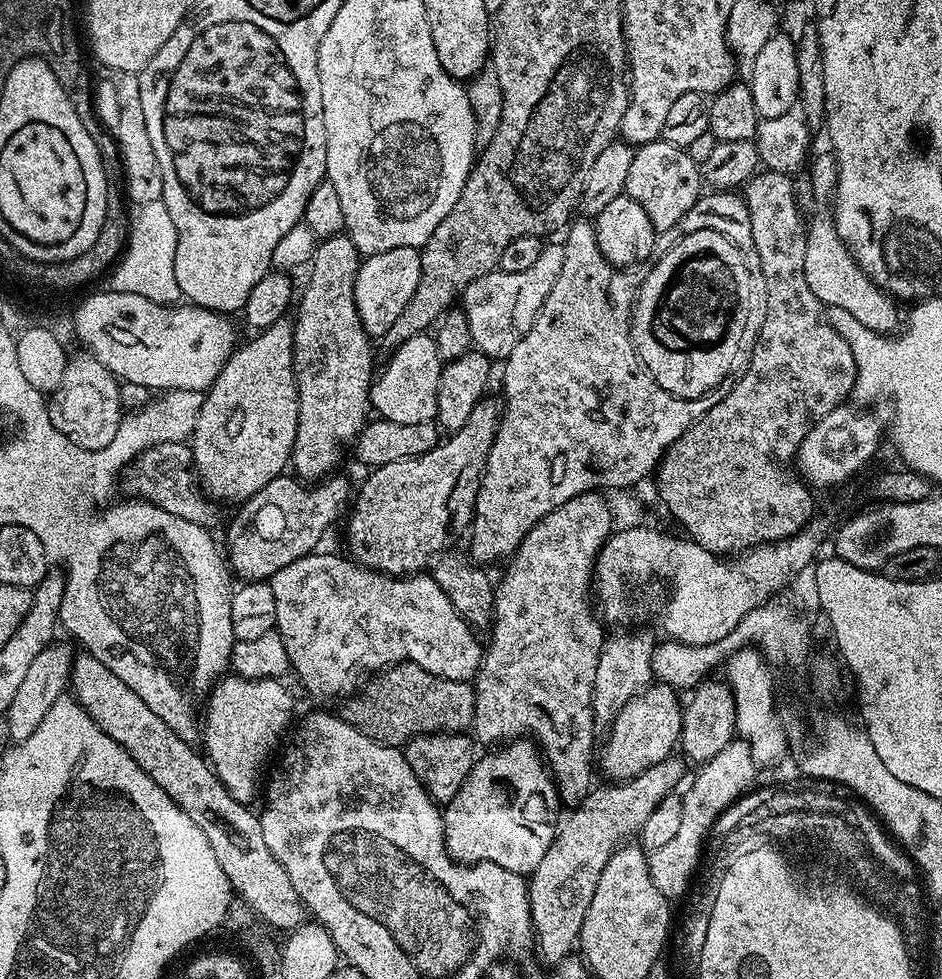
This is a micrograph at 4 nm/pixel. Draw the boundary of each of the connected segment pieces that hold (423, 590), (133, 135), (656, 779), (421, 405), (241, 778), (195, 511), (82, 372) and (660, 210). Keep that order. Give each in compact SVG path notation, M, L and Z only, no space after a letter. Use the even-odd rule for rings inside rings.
M325 550L317 551L310 556L303 556L294 562L290 562L290 566L282 566L282 570L278 570L270 577L270 583L274 590L274 606L276 607L276 619L274 621L275 631L280 633L282 642L286 646L286 654L288 655L288 663L293 673L304 679L304 684L308 688L324 688L328 684L328 680L340 680L355 664L385 664L391 666L393 664L417 664L422 666L422 670L426 670L430 674L440 676L444 680L466 680L471 681L476 673L480 671L482 663L482 644L476 641L473 629L462 615L454 614L451 598L443 592L439 579L435 575L420 576L424 574L385 574L375 571L371 568L357 566L356 562L350 558L343 560L340 556L331 556Z
M111 70L103 73L100 84L94 88L94 103L108 135L112 138L117 150L120 151L120 161L124 167L124 186L129 201L139 206L149 204L161 199L162 166L158 166L158 154L154 154L154 142L146 131L146 114L142 114L142 94L140 93L140 78L134 72L114 72Z
M676 759L658 762L632 780L611 783L610 788L593 787L569 811L572 813L568 821L559 825L554 842L545 847L542 862L538 862L530 874L528 901L532 907L535 947L540 947L550 963L565 959L571 953L568 951L577 947L590 902L594 902L594 890L602 878L606 862L610 862L614 846L627 841L631 832L639 833L654 806L681 787L685 761Z
M421 334L410 338L402 347L391 353L384 373L375 377L370 389L370 404L377 417L413 424L426 422L437 415L436 401L440 388L442 361L440 349L431 335Z
M228 674L213 687L207 697L208 717L205 720L203 717L202 720L202 740L204 736L205 748L203 751L216 776L224 783L225 790L240 804L253 803L260 771L263 770L264 763L271 758L272 751L274 756L282 737L289 731L288 719L292 716L292 696L282 685L280 680L245 680L242 676Z
M171 440L146 449L131 463L125 478L129 495L149 501L175 517L182 517L207 528L214 528L220 518L217 510L219 507L213 501L204 502L194 490L196 482L192 467L192 449L185 441Z
M87 350L81 352L69 359L66 366L66 372L62 374L62 382L51 393L47 401L50 422L70 442L82 446L86 450L102 450L114 442L114 434L118 434L118 426L122 419L120 412L120 388L115 376L98 358ZM120 387L120 388L119 388Z
M661 138L649 144L639 145L634 154L634 162L630 162L624 192L634 198L634 202L638 202L642 210L646 210L657 233L665 232L670 226L678 223L702 195L701 169L697 161L695 164L688 155L685 149L668 144Z

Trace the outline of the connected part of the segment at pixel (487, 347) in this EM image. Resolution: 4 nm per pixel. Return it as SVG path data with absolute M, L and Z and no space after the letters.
M548 242L542 254L538 254L538 262L534 262L534 266L517 272L488 272L468 284L462 293L462 311L468 318L471 343L483 355L506 358L514 346L518 346L520 339L532 328L550 290L554 290L554 282L558 282L558 274L562 274L562 262L566 262L563 243Z

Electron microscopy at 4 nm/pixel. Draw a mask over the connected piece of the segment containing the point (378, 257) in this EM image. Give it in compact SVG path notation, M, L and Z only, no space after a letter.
M395 248L361 259L360 269L354 278L354 302L369 337L383 338L386 330L394 326L398 314L402 314L410 298L414 298L419 277L420 253L415 248Z

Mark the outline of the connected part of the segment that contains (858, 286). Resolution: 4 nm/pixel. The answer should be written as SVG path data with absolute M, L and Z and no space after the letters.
M824 208L811 217L807 227L808 236L806 244L805 271L806 284L813 291L820 303L830 308L840 308L853 314L858 322L862 322L868 329L885 334L895 331L898 322L895 301L883 289L877 287L868 275L860 268L855 256L848 246L837 234L835 219Z

